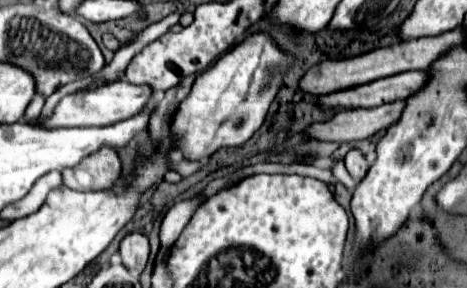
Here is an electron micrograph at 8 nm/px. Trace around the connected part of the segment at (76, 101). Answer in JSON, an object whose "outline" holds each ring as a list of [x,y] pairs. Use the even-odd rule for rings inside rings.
{"outline":[[[127,79],[103,85],[95,91],[77,91],[61,99],[53,115],[45,121],[45,127],[105,127],[109,123],[129,119],[129,115],[137,115],[137,111],[141,111],[141,107],[145,107],[145,103],[149,103],[151,97],[151,87],[133,85]]]}

